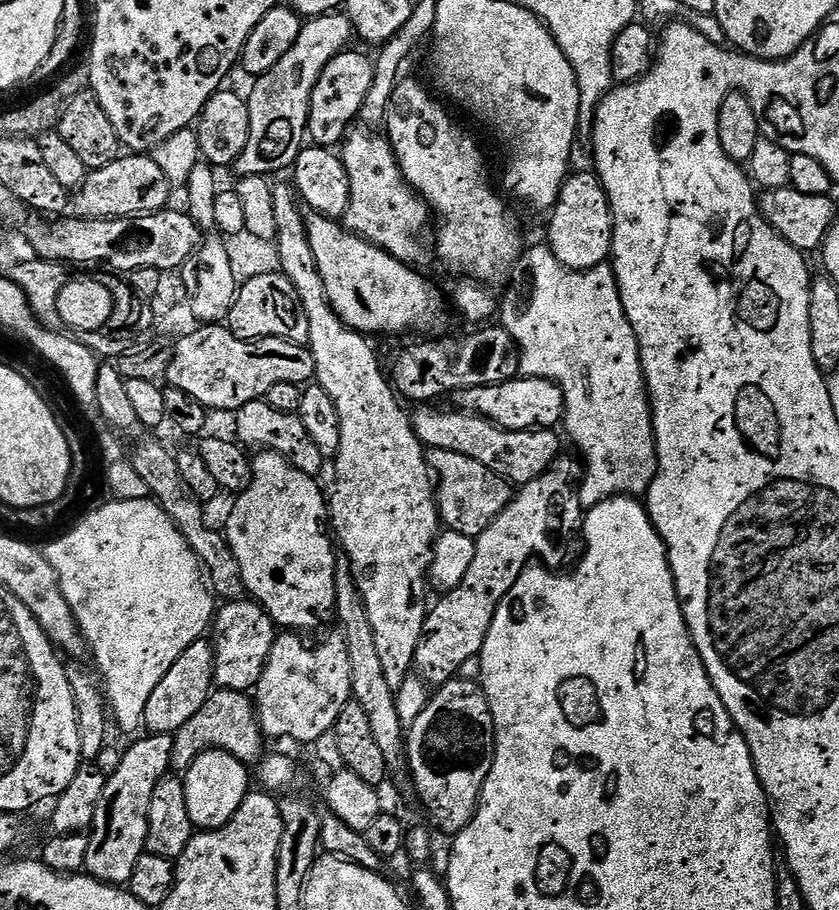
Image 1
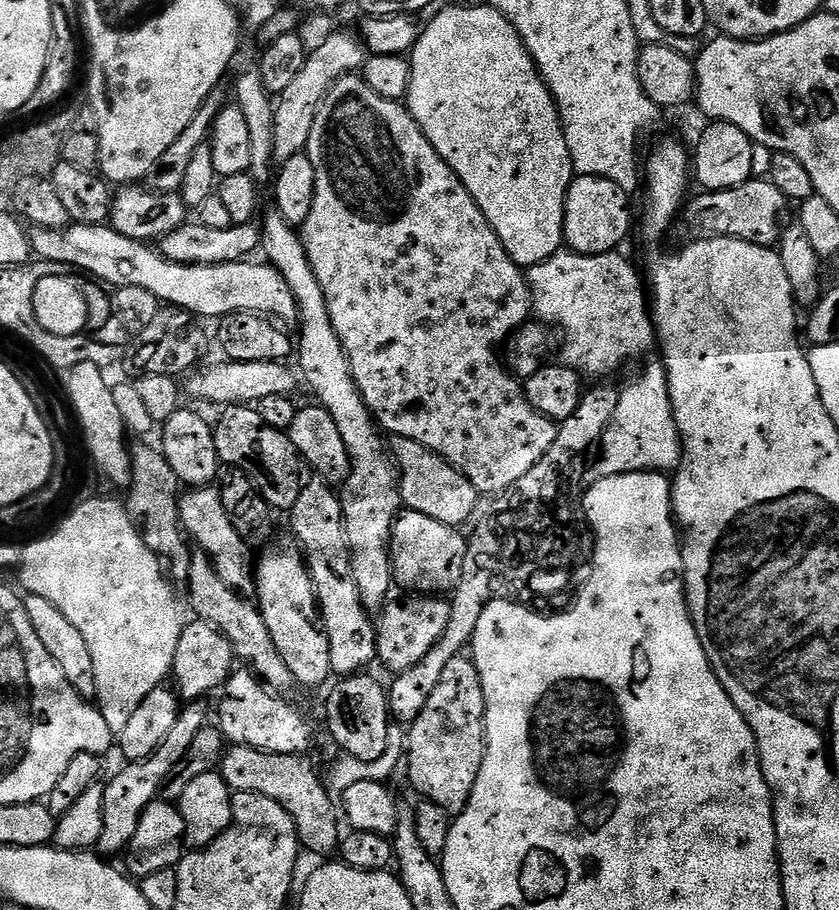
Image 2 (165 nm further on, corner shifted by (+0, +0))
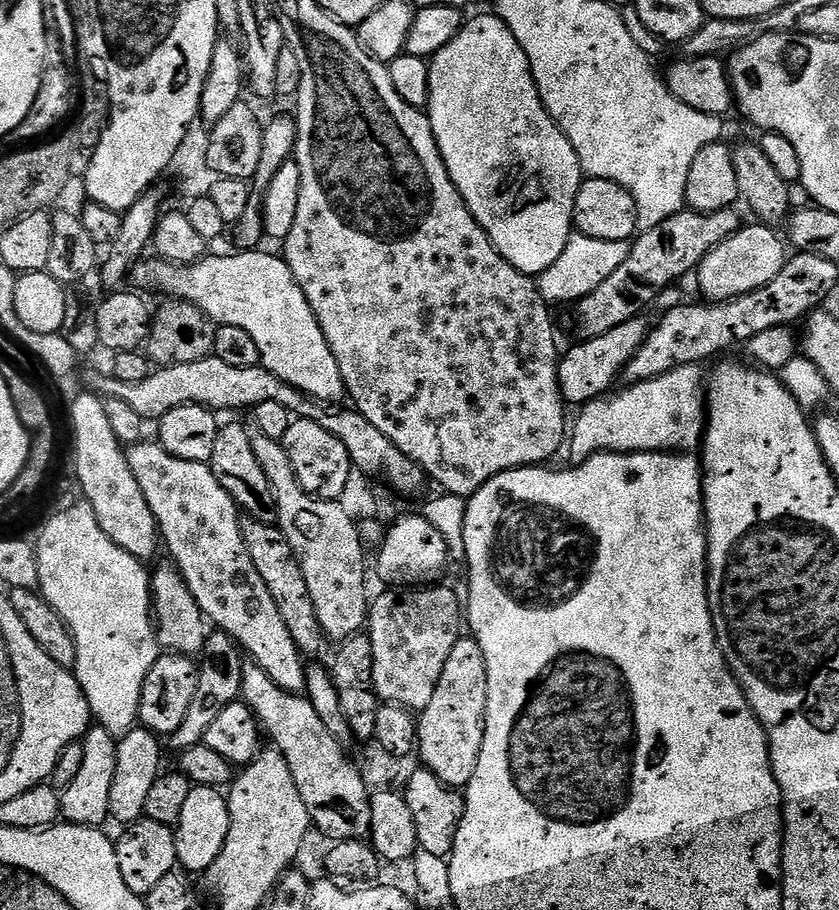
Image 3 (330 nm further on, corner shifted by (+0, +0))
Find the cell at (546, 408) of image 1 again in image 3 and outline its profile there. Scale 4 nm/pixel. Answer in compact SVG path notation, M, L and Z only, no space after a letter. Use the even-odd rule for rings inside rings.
M637 318L626 322L622 326L614 326L606 334L598 334L593 340L581 339L580 344L573 346L569 352L565 351L560 358L560 369L558 370L558 382L560 393L569 405L583 406L592 400L599 400L605 394L613 391L612 383L621 379L624 367L634 358L638 346L648 336L649 321Z

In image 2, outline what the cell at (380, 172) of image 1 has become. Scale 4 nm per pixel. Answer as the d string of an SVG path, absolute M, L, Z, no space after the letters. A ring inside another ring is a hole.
M363 75L342 76L328 89L314 118L314 126L310 129L306 155L314 166L314 206L310 206L310 218L306 218L299 229L300 240L310 258L314 278L318 278L322 294L326 294L326 310L330 310L334 334L338 334L346 350L352 377L366 406L372 411L372 419L385 433L410 438L450 462L454 470L461 472L475 486L477 493L499 494L506 491L518 482L518 478L523 478L528 471L534 470L534 466L538 466L538 462L542 462L546 450L554 446L558 427L557 421L530 406L523 383L508 371L498 355L498 346L503 345L517 328L529 323L533 315L532 291L528 289L525 273L512 261L510 254L506 254L498 234L494 234L478 202L474 202L466 186L462 186L458 174L446 166L438 150L430 146L426 134L422 134L407 107L379 96L365 82Z

